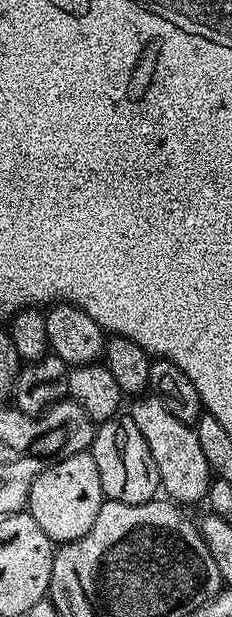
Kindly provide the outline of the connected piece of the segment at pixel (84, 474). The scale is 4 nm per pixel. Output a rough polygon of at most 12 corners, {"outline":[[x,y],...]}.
{"outline":[[96,462],[47,465],[27,509],[56,544],[92,528],[104,495]]}

